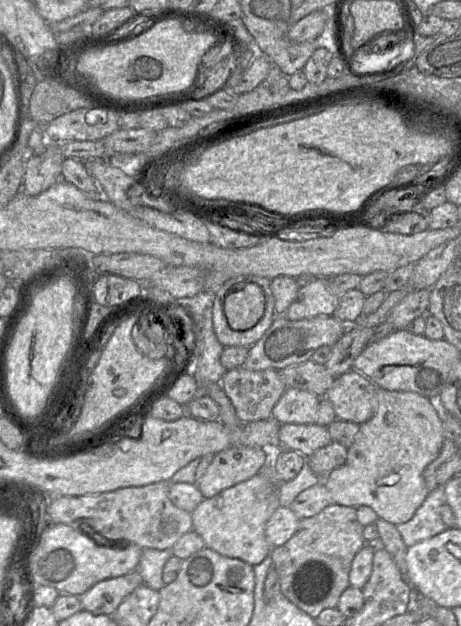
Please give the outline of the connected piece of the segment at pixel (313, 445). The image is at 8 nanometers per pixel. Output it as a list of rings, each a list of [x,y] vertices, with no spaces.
[[[281,424],[278,432],[281,449],[294,450],[309,457],[332,442],[327,426],[312,424]]]

